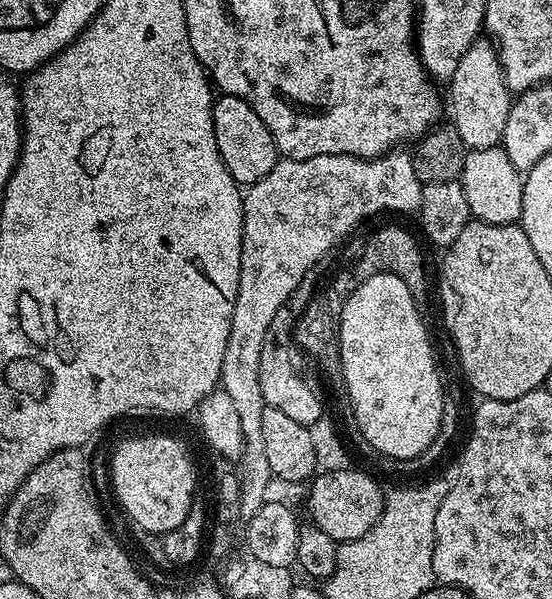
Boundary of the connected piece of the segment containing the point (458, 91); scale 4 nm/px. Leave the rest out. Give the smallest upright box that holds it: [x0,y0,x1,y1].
[448,40,512,151]

